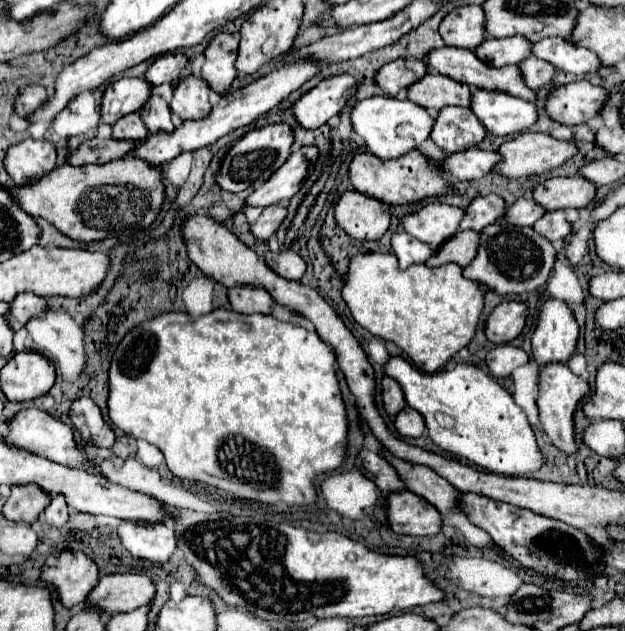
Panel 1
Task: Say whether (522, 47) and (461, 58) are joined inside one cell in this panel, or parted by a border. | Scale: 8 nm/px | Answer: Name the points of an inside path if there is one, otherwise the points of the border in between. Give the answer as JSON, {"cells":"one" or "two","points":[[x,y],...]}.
{"cells":"two","points":[[474,51],[474,53],[477,56],[479,56],[480,59],[485,60],[485,62],[492,64],[494,67],[503,67],[504,65],[519,64]]}

